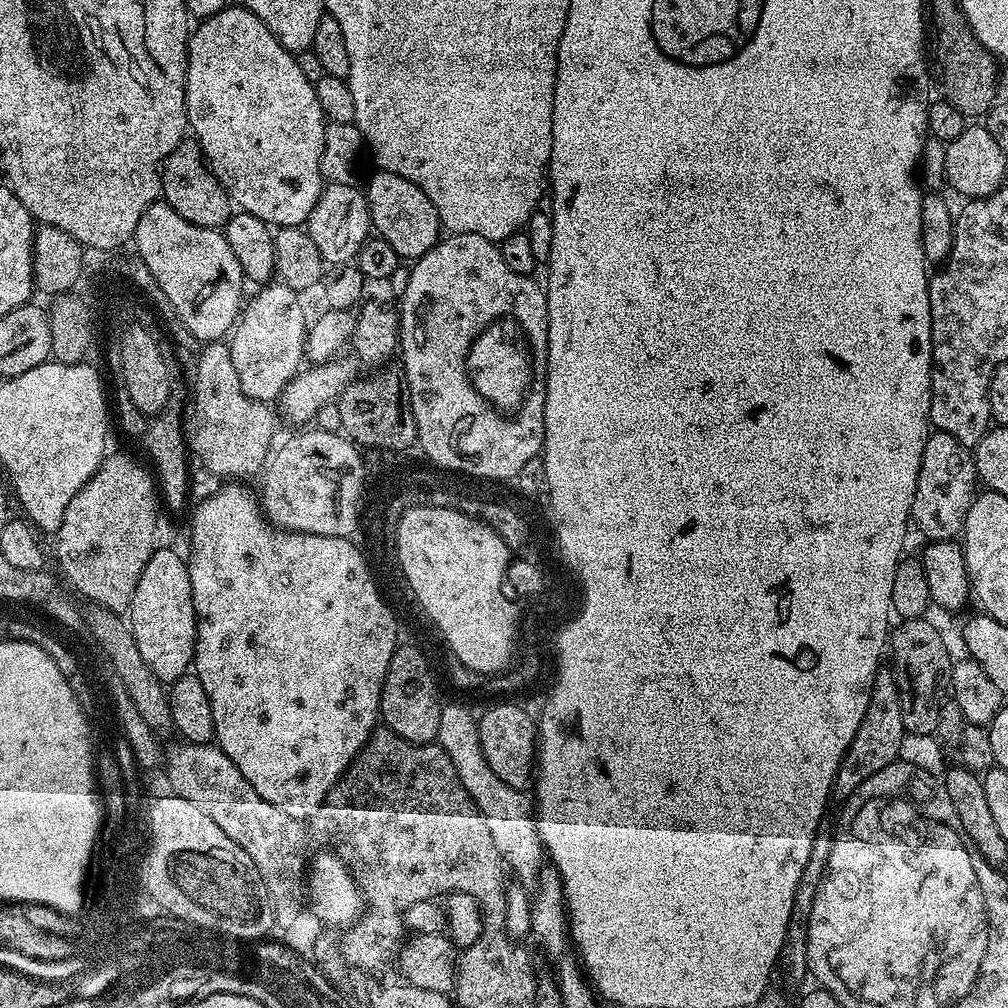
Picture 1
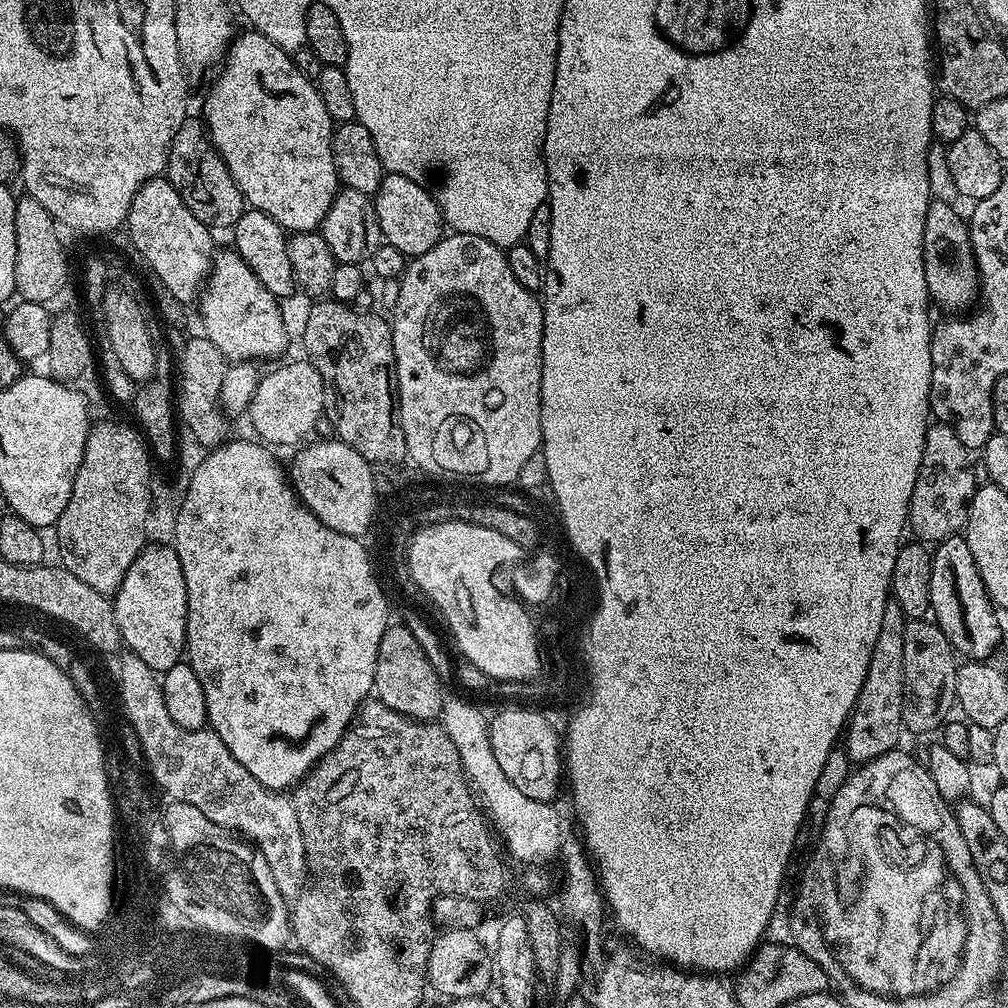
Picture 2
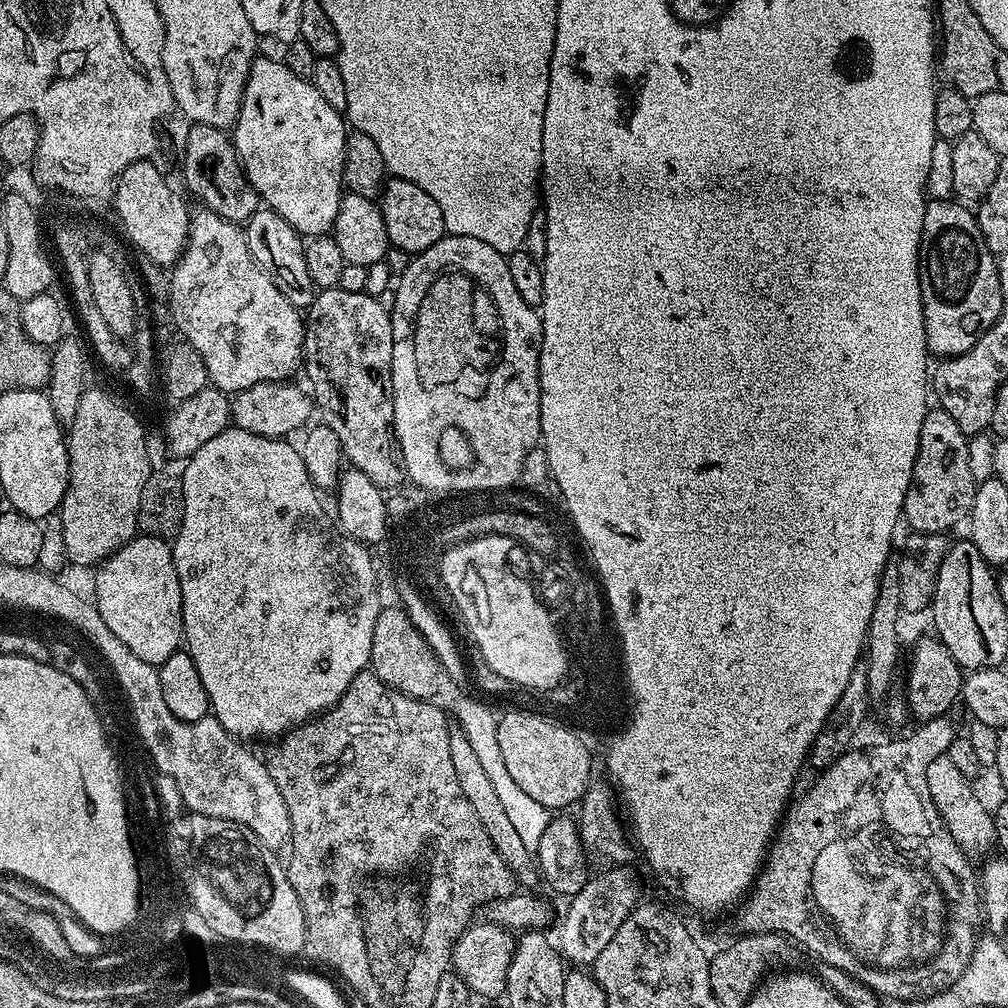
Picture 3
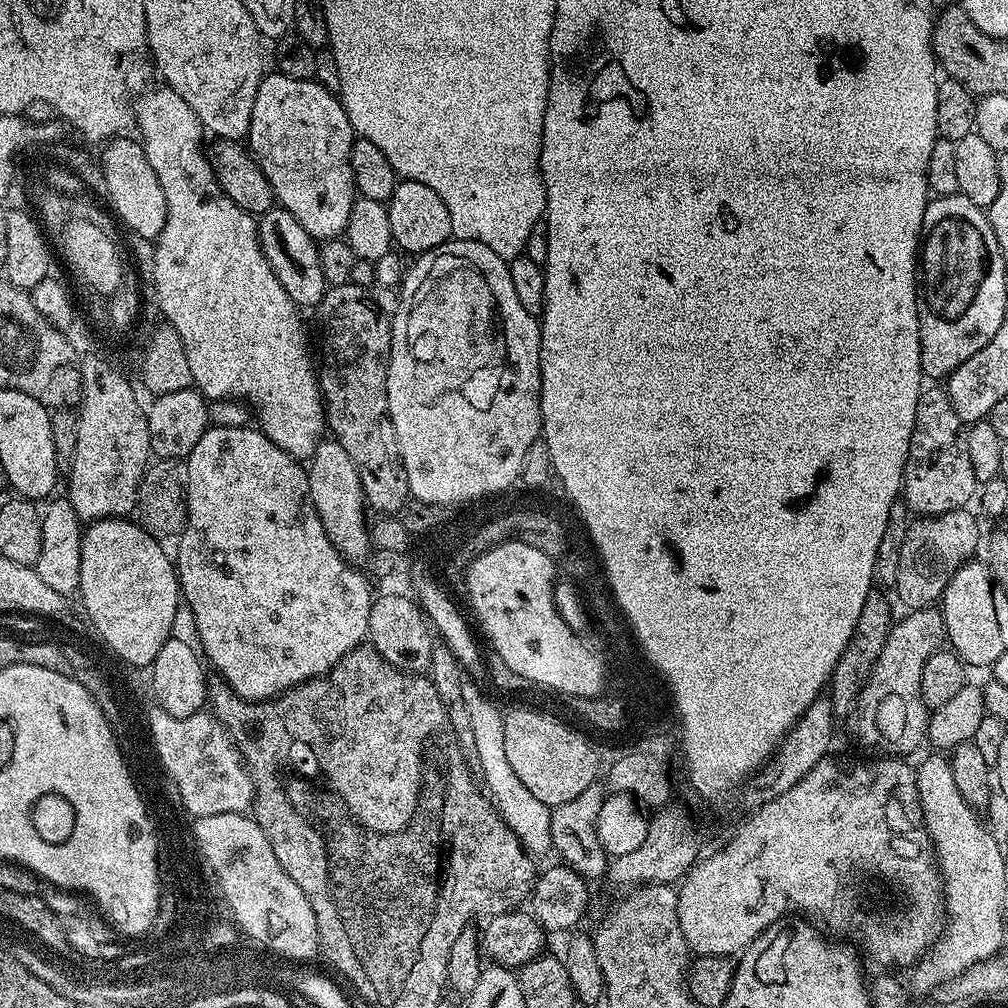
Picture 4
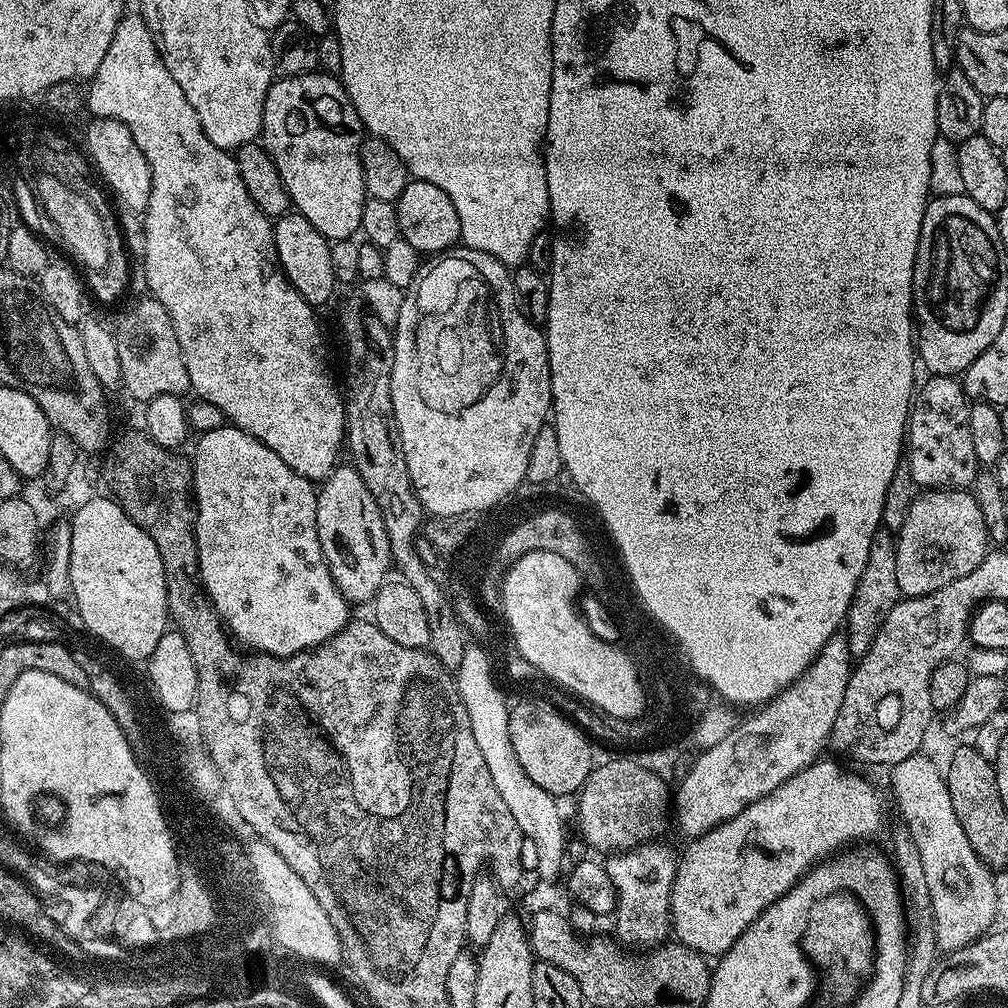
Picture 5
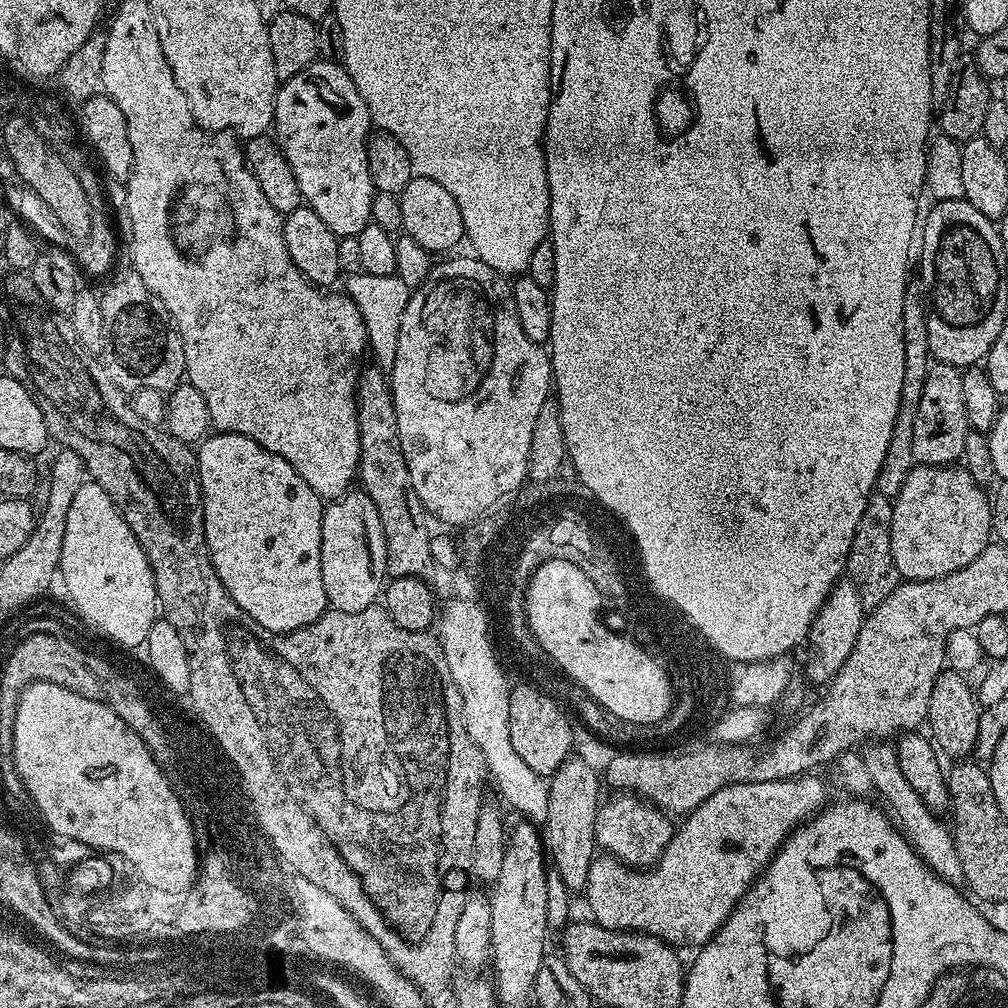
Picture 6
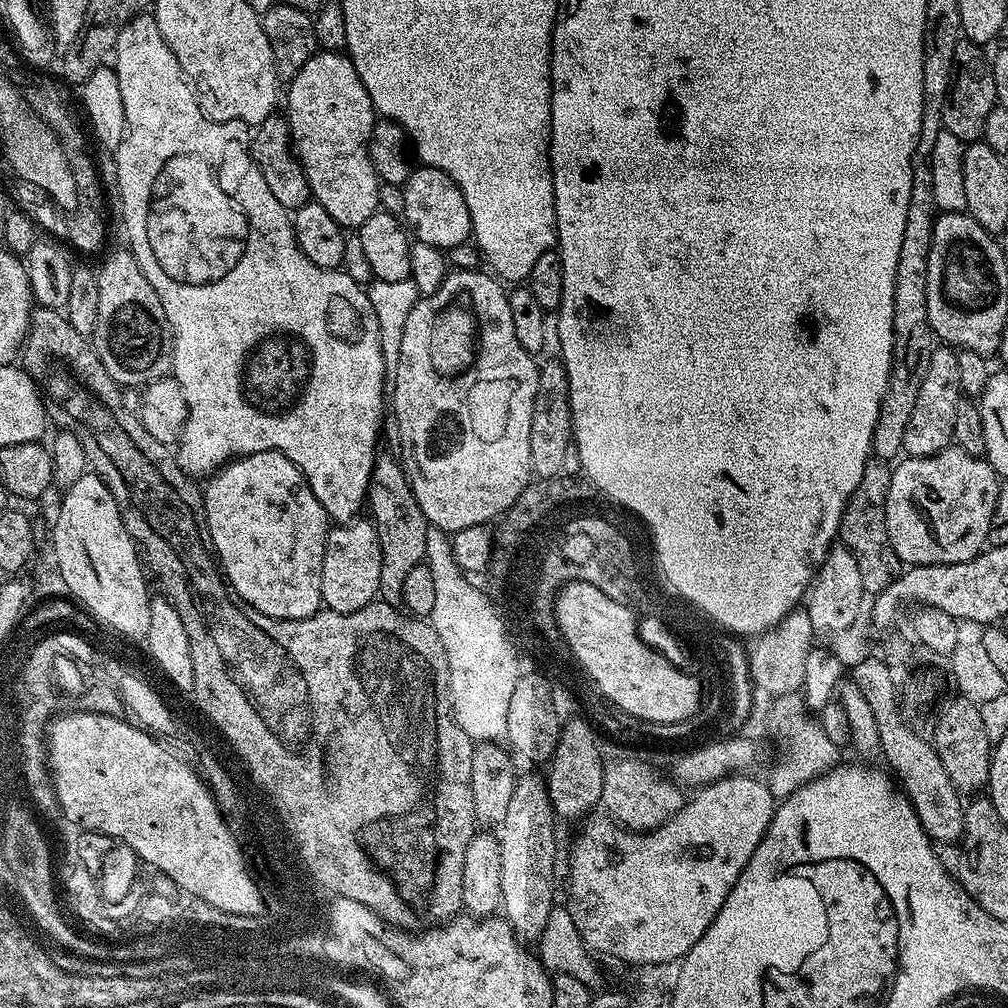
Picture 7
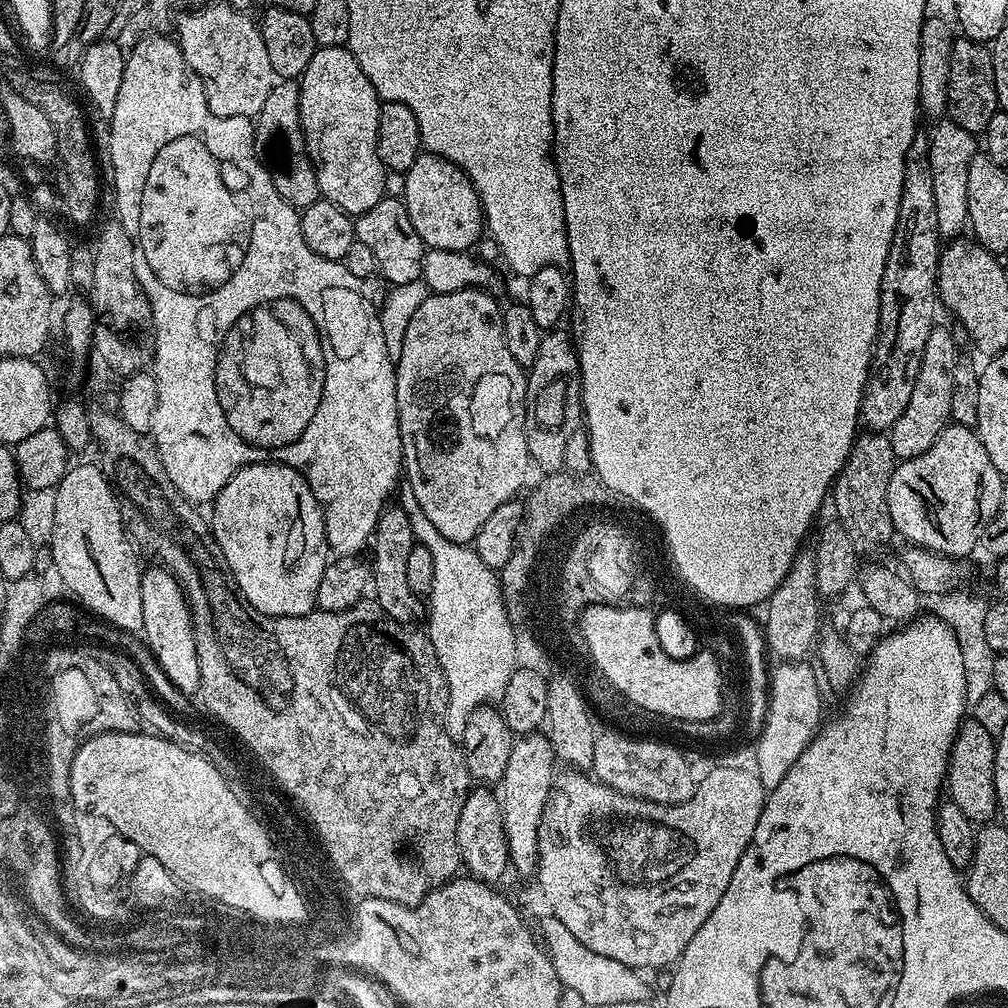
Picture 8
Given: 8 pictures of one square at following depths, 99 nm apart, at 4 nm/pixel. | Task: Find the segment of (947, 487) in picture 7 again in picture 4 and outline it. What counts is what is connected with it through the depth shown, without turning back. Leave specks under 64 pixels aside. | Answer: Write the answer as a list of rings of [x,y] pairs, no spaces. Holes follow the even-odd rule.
[[[959,508],[937,516],[921,516],[909,523],[906,542],[902,542],[902,558],[898,558],[898,578],[894,589],[894,595],[905,604],[905,609],[933,607],[943,597],[950,578],[954,578],[956,571],[977,555],[982,544],[982,532],[980,536],[980,524],[970,513],[968,508]]]

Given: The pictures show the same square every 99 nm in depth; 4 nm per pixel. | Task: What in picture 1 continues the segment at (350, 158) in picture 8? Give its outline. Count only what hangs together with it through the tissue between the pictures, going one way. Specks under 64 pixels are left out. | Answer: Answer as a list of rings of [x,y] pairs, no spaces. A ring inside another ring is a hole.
[[[226,6],[220,12],[212,16],[205,16],[195,25],[194,31],[188,37],[188,73],[184,83],[184,108],[188,111],[188,128],[212,173],[218,178],[218,182],[228,192],[228,197],[233,205],[241,212],[254,214],[269,226],[276,228],[298,228],[307,225],[308,216],[314,210],[314,206],[320,197],[320,191],[326,183],[320,174],[320,159],[322,158],[322,146],[324,145],[325,119],[322,114],[322,106],[318,106],[316,86],[312,84],[298,70],[298,62],[295,55],[278,42],[278,38],[262,22],[262,18],[255,16],[249,8],[243,6]]]

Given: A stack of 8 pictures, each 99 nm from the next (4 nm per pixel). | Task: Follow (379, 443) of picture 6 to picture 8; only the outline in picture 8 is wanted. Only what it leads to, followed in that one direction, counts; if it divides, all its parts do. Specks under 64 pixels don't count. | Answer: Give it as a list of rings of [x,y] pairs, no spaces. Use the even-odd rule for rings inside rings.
[[[399,506],[385,507],[370,541],[370,552],[373,552],[372,560],[370,559],[370,580],[374,585],[374,592],[376,588],[374,600],[387,616],[409,626],[415,625],[415,620],[419,616],[423,617],[426,612],[422,597],[410,590],[410,581],[406,579],[406,557],[415,543],[416,535],[410,530],[410,518],[406,516],[406,510]]]

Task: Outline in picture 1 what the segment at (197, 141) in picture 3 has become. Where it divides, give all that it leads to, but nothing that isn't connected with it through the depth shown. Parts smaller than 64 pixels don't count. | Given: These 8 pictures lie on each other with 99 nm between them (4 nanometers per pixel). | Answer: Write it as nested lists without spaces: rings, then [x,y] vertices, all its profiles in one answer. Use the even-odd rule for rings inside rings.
[[[185,138],[178,142],[178,146],[174,146],[162,165],[160,186],[163,203],[170,205],[175,212],[182,214],[182,218],[186,218],[186,222],[194,226],[220,230],[232,217],[232,200],[208,167],[195,139]]]

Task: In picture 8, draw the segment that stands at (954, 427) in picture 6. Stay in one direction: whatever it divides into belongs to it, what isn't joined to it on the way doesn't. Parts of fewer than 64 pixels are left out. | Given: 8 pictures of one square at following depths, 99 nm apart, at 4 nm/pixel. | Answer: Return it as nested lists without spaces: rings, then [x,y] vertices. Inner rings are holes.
[[[934,326],[930,330],[930,338],[926,338],[926,350],[922,350],[922,362],[918,370],[918,378],[914,382],[914,394],[910,394],[910,402],[906,402],[906,410],[902,410],[902,418],[894,422],[890,429],[892,449],[897,461],[918,458],[930,446],[934,446],[934,438],[950,420],[950,394],[954,390],[954,370],[962,363],[962,352],[954,346],[951,330],[948,326]]]

